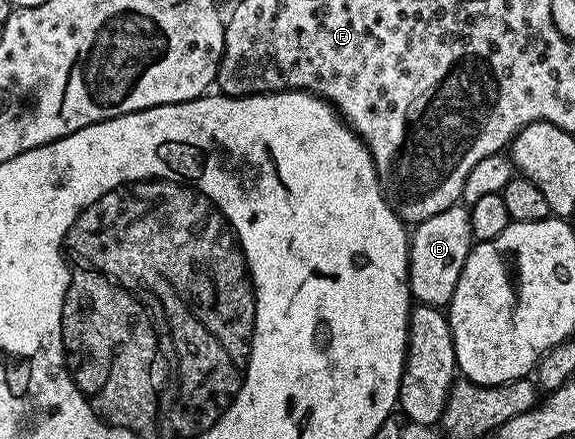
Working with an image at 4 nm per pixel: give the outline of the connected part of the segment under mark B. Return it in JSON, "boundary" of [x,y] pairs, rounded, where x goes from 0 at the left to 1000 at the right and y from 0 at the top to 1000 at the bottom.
{"boundary":[[[803,462],[783,467],[767,481],[767,490],[727,506],[713,524],[711,547],[711,654],[717,679],[730,695],[777,699],[823,560],[817,474]]]}

